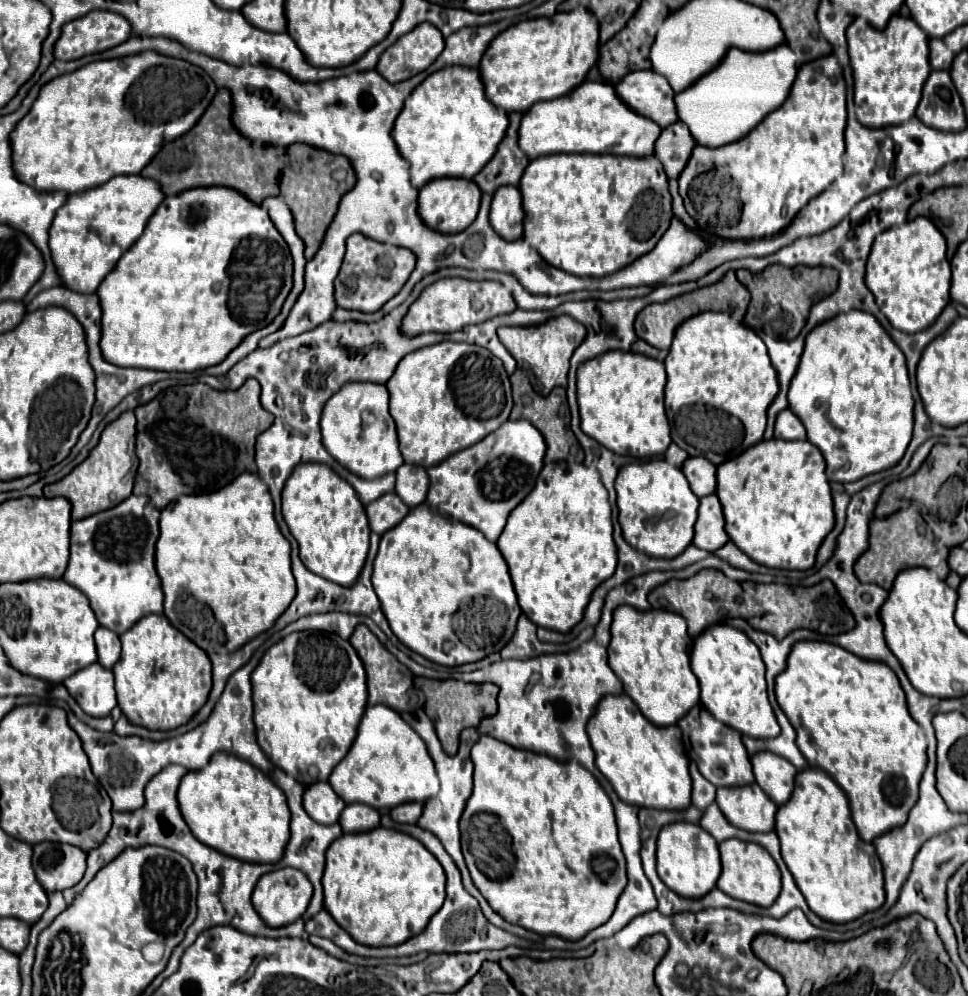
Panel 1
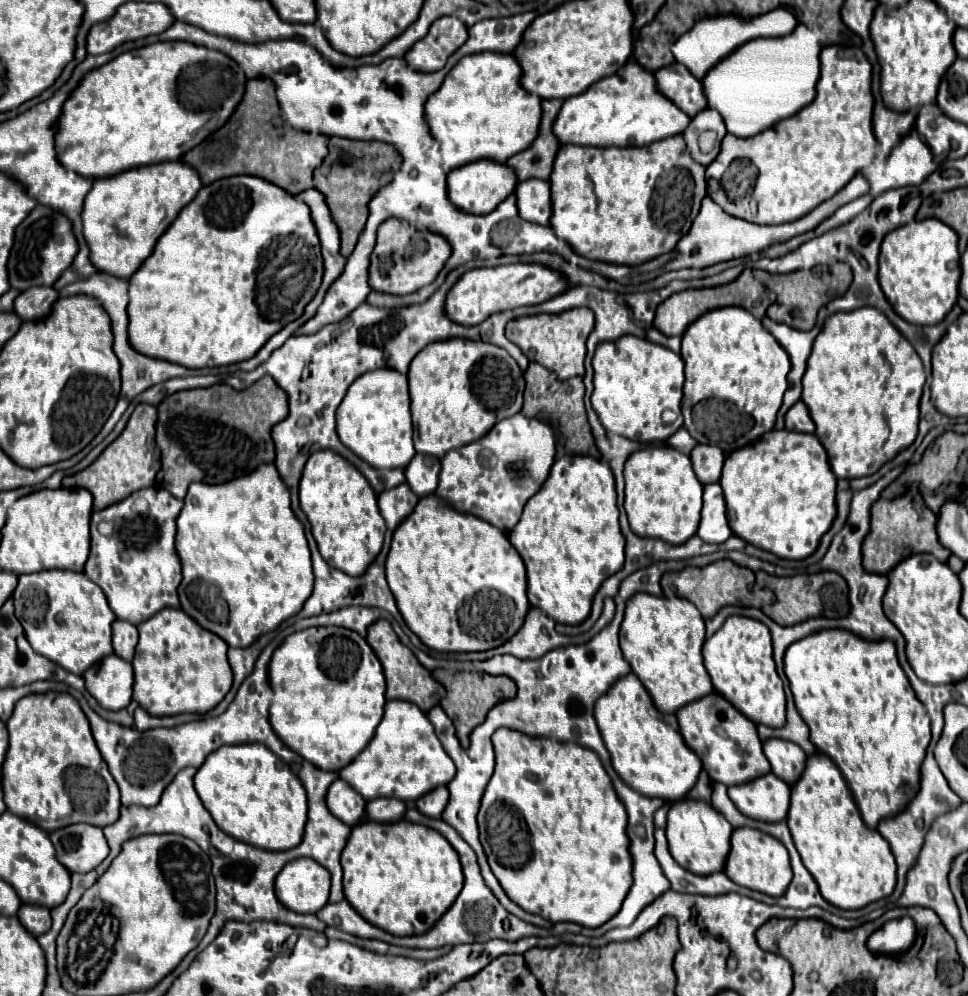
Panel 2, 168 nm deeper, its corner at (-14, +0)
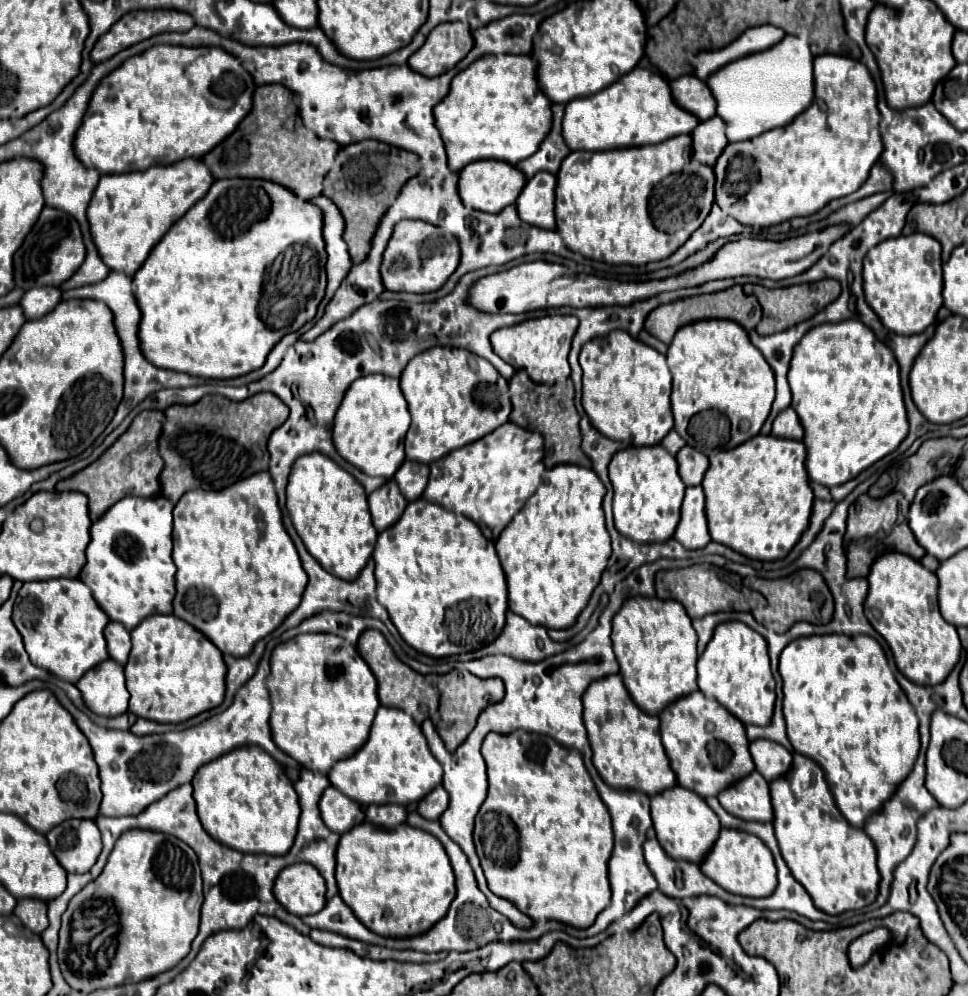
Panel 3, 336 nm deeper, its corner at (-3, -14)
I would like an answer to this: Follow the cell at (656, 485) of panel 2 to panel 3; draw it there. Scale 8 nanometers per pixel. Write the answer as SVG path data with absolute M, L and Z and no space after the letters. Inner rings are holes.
M660 445L628 447L614 455L608 469L610 469L612 487L614 487L614 525L620 531L620 535L636 543L664 543L666 539L672 539L676 531L676 523L680 521L680 507L686 491L686 485L678 475L676 459Z

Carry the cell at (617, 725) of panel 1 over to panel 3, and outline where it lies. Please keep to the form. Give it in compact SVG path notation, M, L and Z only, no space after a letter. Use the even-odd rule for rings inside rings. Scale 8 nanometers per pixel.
M610 675L606 679L598 679L592 683L584 693L584 725L588 731L590 747L592 747L592 761L598 769L604 783L608 783L614 789L626 789L626 791L638 791L648 797L654 797L666 789L672 789L678 785L676 773L670 767L670 761L666 757L666 751L660 741L660 721L654 715L644 713L626 691L620 675Z

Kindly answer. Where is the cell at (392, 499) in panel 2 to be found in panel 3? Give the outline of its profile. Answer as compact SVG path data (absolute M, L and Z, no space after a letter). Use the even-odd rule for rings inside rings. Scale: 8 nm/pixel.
M394 479L382 485L380 489L376 489L372 495L368 495L368 503L370 503L372 521L378 533L392 527L392 523L400 519L400 515L404 513L404 507L408 505L408 501L402 497Z

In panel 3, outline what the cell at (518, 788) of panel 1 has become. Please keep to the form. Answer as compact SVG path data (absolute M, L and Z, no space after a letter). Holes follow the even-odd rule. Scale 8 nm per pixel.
M514 731L510 735L498 735L490 733L484 743L482 743L482 757L488 767L488 795L476 815L476 825L474 825L474 843L476 843L476 853L480 855L480 865L484 869L488 889L494 895L500 895L502 899L508 899L514 903L524 915L530 919L552 919L560 921L566 925L572 925L576 929L586 929L590 927L600 911L604 911L610 903L610 881L608 881L608 859L612 853L612 823L606 805L602 803L586 767L582 761L582 755L574 749L564 749L556 741L552 741L546 735L536 735L536 733L526 733L526 731Z

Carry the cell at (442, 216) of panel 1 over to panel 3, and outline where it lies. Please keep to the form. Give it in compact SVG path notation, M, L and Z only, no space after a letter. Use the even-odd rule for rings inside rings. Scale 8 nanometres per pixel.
M470 163L458 173L458 195L466 207L484 213L498 213L500 209L512 205L524 187L524 175L516 167L508 167L508 163Z

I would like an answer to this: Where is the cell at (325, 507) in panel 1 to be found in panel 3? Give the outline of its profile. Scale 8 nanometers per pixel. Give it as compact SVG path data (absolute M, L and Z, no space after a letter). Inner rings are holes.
M310 453L300 457L292 467L286 487L286 507L308 553L322 565L322 569L344 581L356 579L372 557L378 537L362 485L330 457Z

